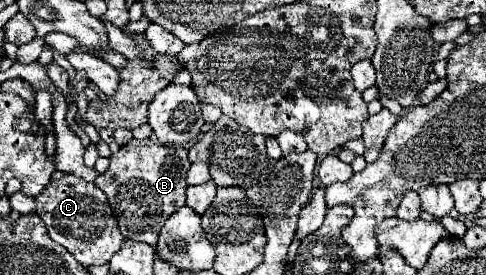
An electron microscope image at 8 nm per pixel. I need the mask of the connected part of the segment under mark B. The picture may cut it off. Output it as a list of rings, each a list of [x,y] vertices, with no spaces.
[[[151,138],[131,140],[111,154],[111,166],[105,174],[99,174],[95,184],[101,188],[113,208],[113,216],[125,238],[157,246],[157,234],[165,224],[165,218],[177,208],[185,206],[187,172],[191,162],[187,160],[187,150],[181,146],[157,144]]]

